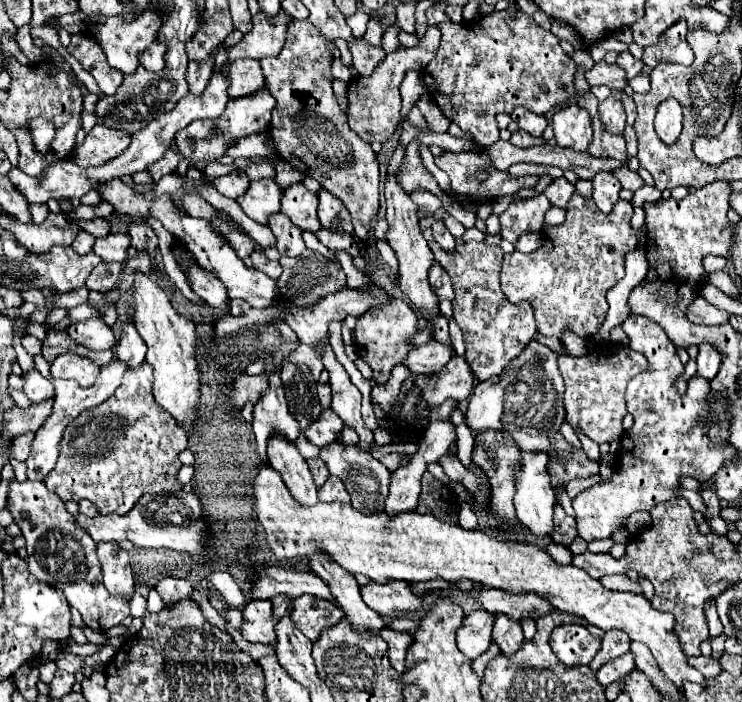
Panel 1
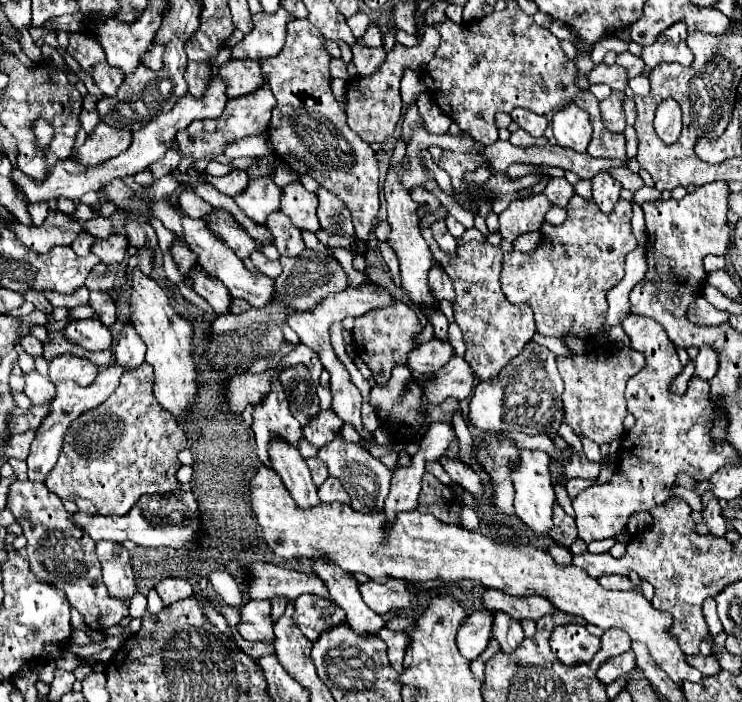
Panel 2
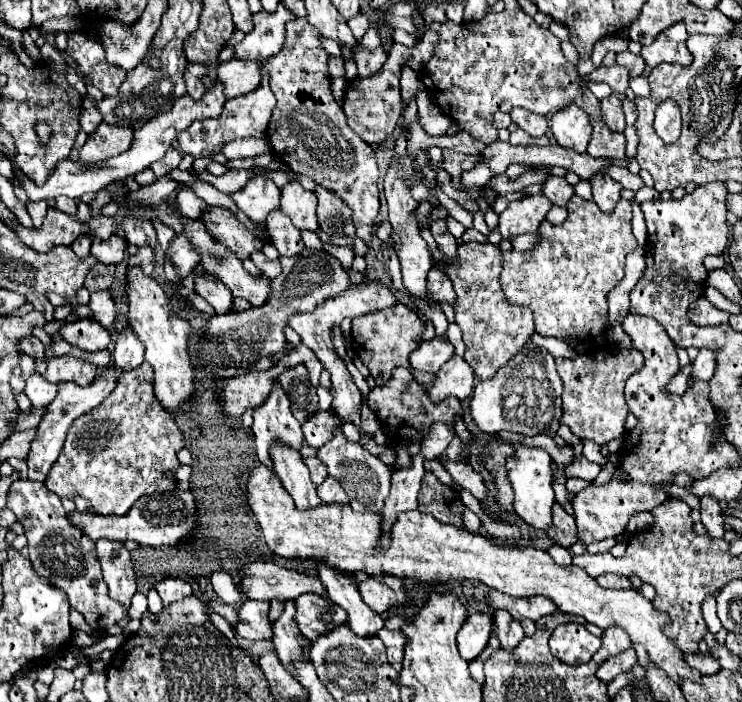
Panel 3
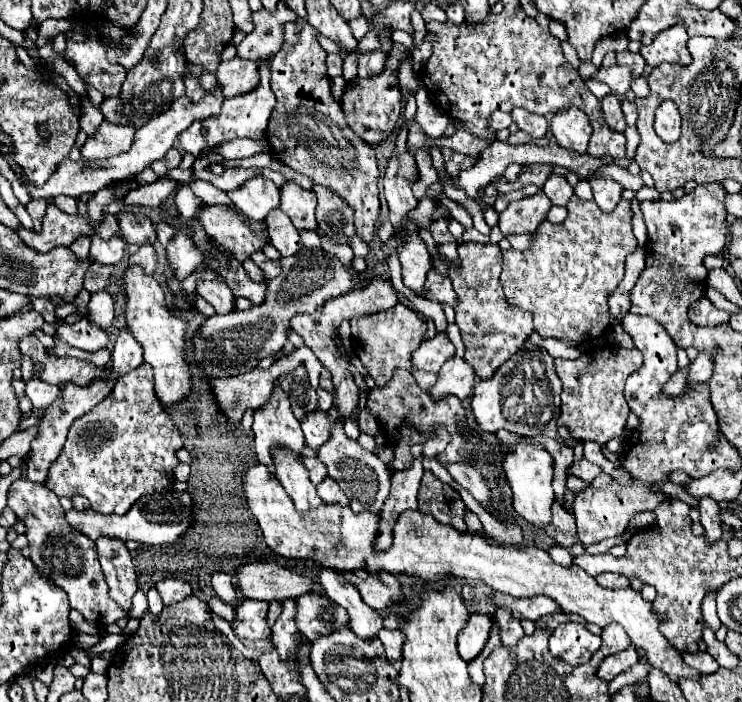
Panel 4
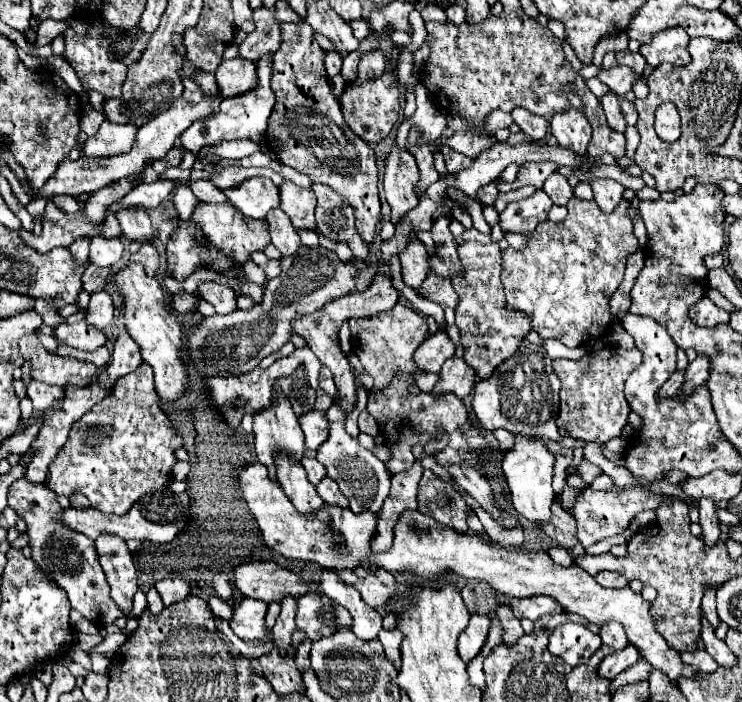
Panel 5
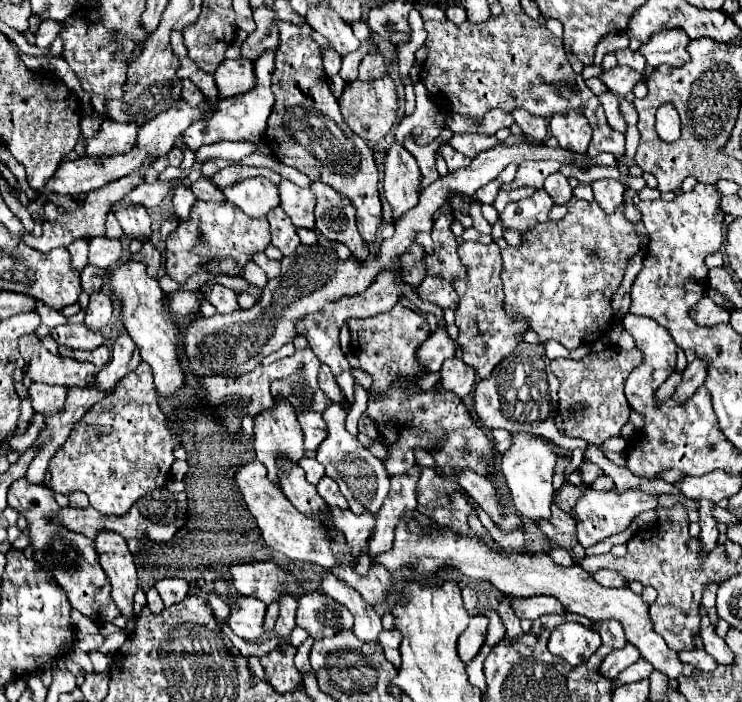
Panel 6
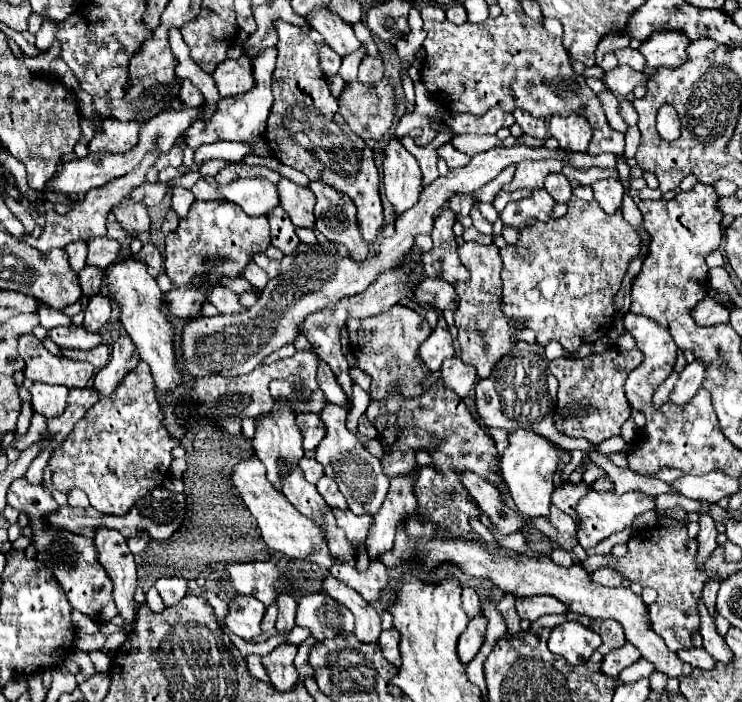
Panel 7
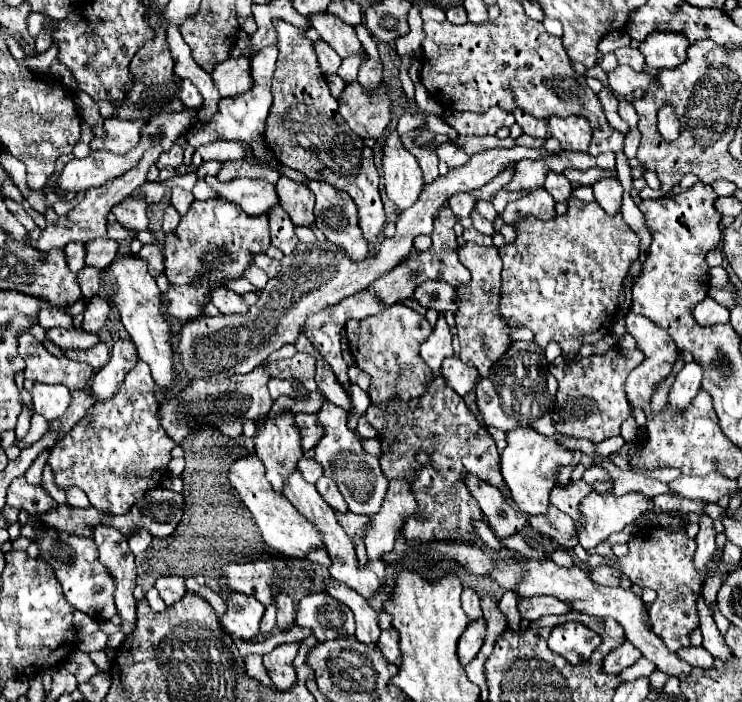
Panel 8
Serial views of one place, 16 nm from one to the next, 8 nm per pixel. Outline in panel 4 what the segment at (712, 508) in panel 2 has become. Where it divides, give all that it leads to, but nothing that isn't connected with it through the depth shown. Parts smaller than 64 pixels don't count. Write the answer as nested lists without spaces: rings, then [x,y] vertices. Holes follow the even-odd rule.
[[[700,498],[700,522],[706,530],[706,538],[710,542],[722,538],[722,518],[720,518],[720,506],[712,498]]]

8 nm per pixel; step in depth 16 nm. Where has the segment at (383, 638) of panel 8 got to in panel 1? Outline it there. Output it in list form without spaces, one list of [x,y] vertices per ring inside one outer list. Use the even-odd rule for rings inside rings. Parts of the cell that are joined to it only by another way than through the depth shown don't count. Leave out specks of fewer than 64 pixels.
[[[382,628],[380,630],[380,636],[384,636],[384,640],[388,642],[388,658],[390,658],[390,664],[402,674],[408,670],[406,666],[406,652],[408,648],[412,646],[412,636],[406,634],[406,632],[396,632],[392,628]]]

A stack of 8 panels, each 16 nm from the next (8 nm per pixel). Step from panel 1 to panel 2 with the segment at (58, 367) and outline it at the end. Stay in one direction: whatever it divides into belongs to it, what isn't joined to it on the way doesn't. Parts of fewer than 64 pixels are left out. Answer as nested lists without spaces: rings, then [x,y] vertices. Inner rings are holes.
[[[62,354],[50,362],[48,378],[54,380],[76,380],[80,386],[92,384],[96,380],[100,368],[86,358],[78,358],[74,354]]]

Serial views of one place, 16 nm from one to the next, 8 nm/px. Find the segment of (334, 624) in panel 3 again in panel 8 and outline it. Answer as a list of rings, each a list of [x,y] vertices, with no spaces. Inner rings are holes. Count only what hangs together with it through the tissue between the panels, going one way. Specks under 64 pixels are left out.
[[[326,592],[308,594],[298,602],[296,624],[310,628],[318,642],[354,634],[354,616],[350,608]]]

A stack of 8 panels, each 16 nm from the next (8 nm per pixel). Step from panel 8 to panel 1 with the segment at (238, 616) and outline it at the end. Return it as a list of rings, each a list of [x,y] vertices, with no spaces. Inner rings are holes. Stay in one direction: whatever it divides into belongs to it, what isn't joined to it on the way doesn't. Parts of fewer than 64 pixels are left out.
[[[254,600],[244,608],[242,636],[248,642],[260,642],[264,646],[276,646],[278,618],[272,612],[270,600]]]

